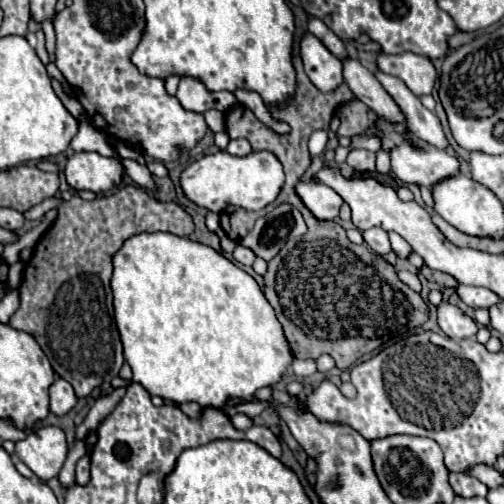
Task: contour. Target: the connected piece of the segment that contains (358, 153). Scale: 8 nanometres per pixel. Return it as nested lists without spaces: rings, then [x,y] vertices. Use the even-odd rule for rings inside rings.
[[[354,149],[348,155],[348,165],[354,167],[358,173],[374,171],[374,163],[376,163],[376,155],[366,149]]]

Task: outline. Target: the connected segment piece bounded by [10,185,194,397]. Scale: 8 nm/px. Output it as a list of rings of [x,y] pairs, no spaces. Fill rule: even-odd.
[[[126,185],[118,189],[118,193],[94,201],[84,201],[74,195],[70,201],[62,201],[58,205],[58,217],[54,225],[44,233],[44,237],[34,247],[32,259],[26,263],[24,279],[20,285],[20,307],[12,315],[10,325],[14,329],[30,333],[36,343],[42,347],[46,357],[52,363],[56,375],[66,379],[78,397],[86,397],[92,389],[100,387],[104,381],[110,381],[118,375],[124,355],[120,335],[114,323],[114,307],[112,307],[112,255],[122,247],[124,239],[138,233],[152,231],[168,231],[180,237],[188,237],[194,231],[190,215],[176,203],[160,203],[142,187]]]

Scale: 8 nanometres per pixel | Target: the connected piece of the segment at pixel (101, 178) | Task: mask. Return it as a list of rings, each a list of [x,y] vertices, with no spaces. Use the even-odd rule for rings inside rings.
[[[74,153],[68,159],[64,173],[72,189],[104,193],[122,183],[124,165],[118,157],[102,157],[98,153]]]

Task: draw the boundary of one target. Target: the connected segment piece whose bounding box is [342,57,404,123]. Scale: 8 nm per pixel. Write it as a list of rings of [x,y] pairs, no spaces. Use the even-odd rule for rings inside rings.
[[[346,57],[342,61],[342,67],[344,67],[342,71],[344,81],[352,89],[354,97],[366,103],[374,115],[378,115],[384,121],[394,123],[404,121],[404,115],[400,113],[398,105],[392,101],[392,97],[388,97],[388,93],[384,91],[384,87],[378,83],[376,75],[370,69],[366,69],[358,59],[352,57]]]

